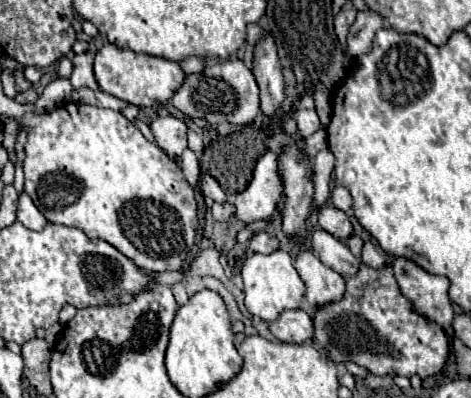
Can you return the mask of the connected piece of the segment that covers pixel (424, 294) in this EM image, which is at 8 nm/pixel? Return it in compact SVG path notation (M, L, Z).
M402 256L394 258L392 270L402 294L414 302L414 308L420 314L426 314L430 320L438 322L444 328L452 326L454 310L448 298L450 280L446 276L428 274L416 262Z

